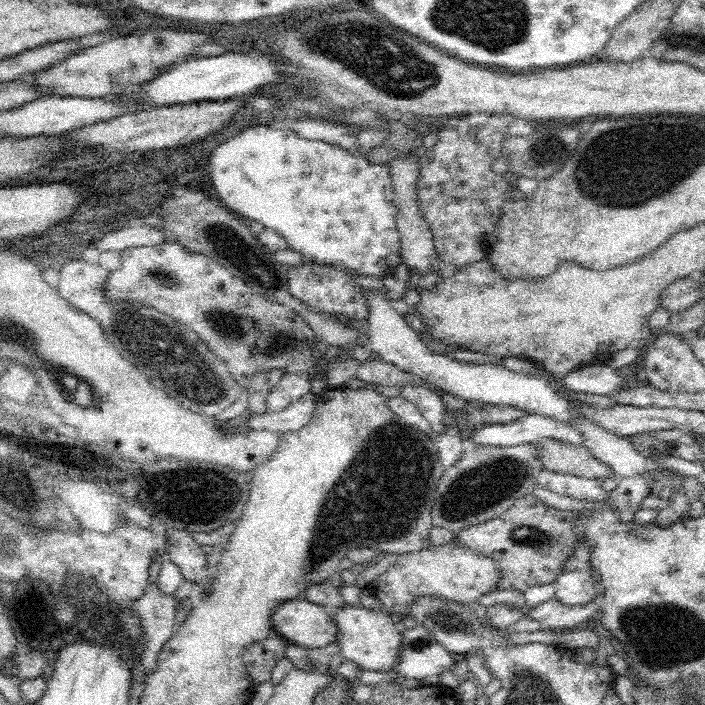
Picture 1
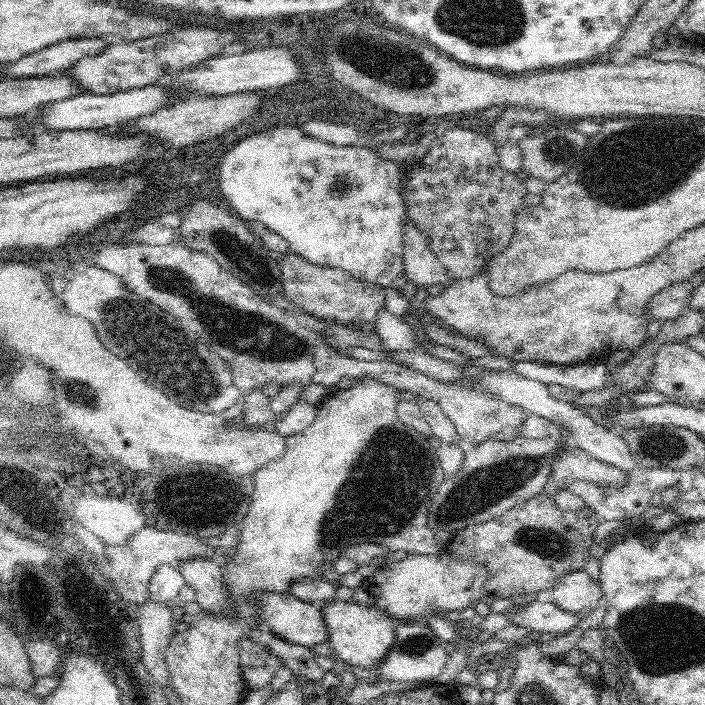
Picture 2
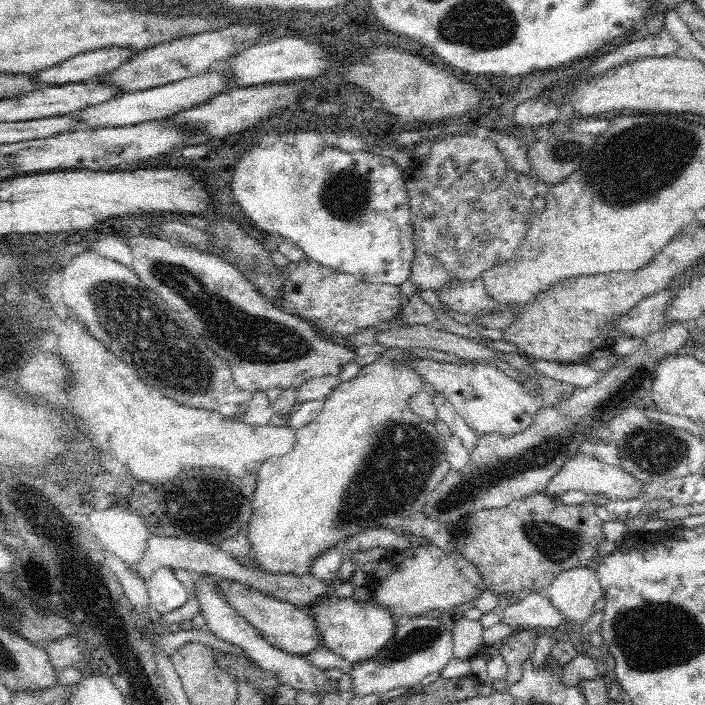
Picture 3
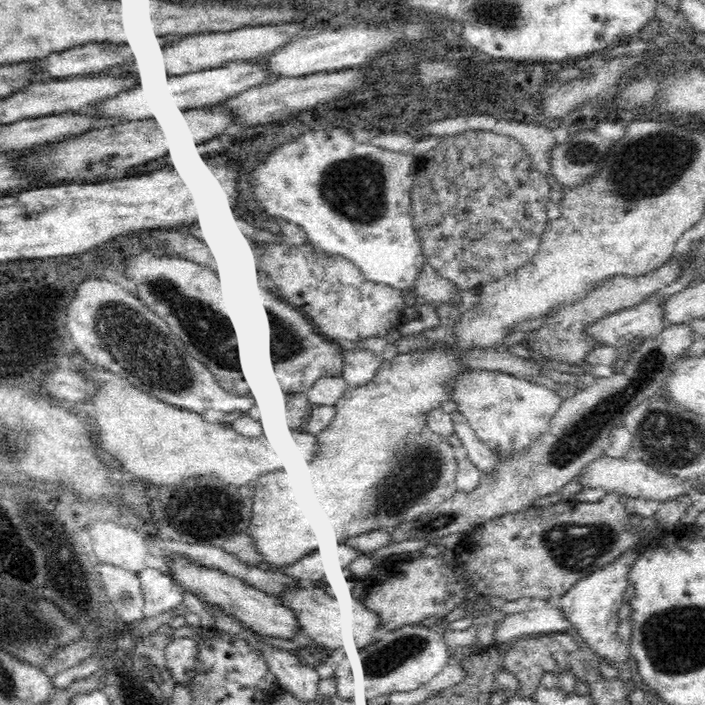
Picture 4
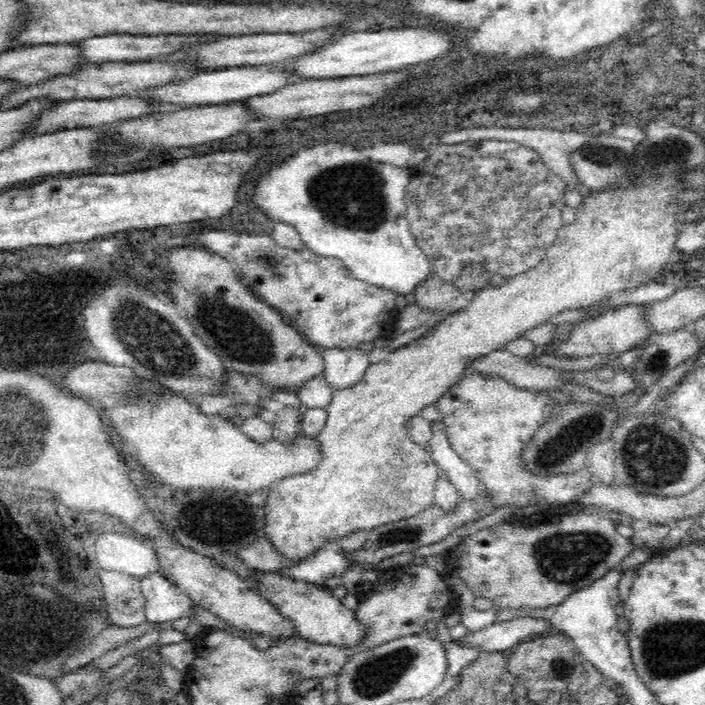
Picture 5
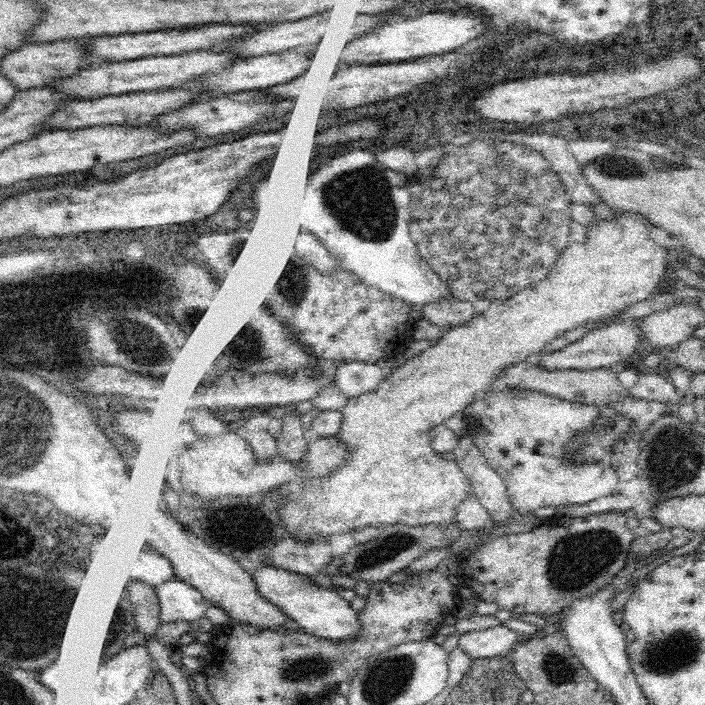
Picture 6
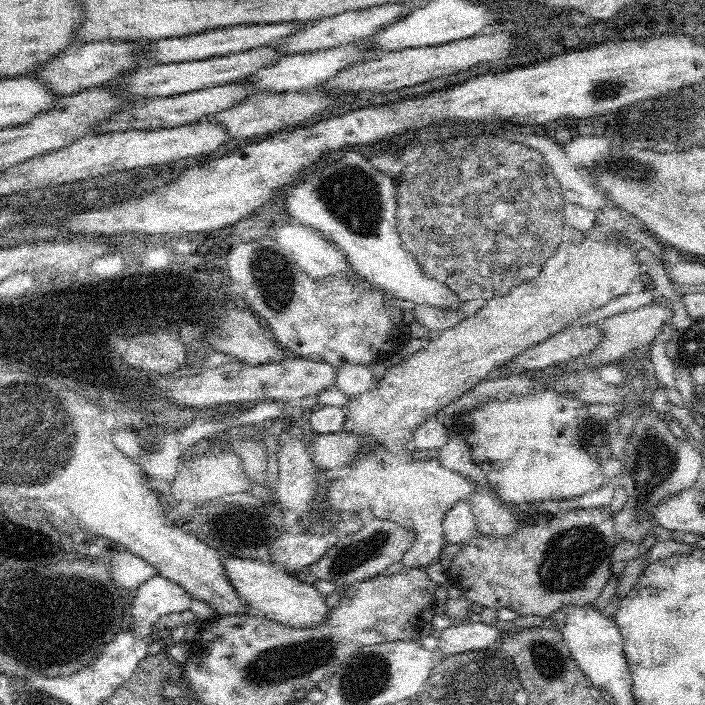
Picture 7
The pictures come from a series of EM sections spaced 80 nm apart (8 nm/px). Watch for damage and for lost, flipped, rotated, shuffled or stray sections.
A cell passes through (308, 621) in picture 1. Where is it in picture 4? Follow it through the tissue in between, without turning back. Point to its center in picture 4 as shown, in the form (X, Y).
(267, 614)

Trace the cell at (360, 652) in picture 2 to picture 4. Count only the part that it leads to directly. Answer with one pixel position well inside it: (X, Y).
(331, 623)

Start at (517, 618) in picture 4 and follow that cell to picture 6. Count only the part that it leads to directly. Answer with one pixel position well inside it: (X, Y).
(498, 640)

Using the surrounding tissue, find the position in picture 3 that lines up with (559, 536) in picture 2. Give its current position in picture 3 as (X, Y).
(559, 530)

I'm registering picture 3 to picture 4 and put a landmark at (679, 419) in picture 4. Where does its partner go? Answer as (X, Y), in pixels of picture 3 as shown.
(662, 430)

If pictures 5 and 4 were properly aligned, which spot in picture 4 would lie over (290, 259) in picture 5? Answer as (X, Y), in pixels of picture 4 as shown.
(303, 259)

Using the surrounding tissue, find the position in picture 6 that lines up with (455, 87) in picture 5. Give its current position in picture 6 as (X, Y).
(458, 84)

